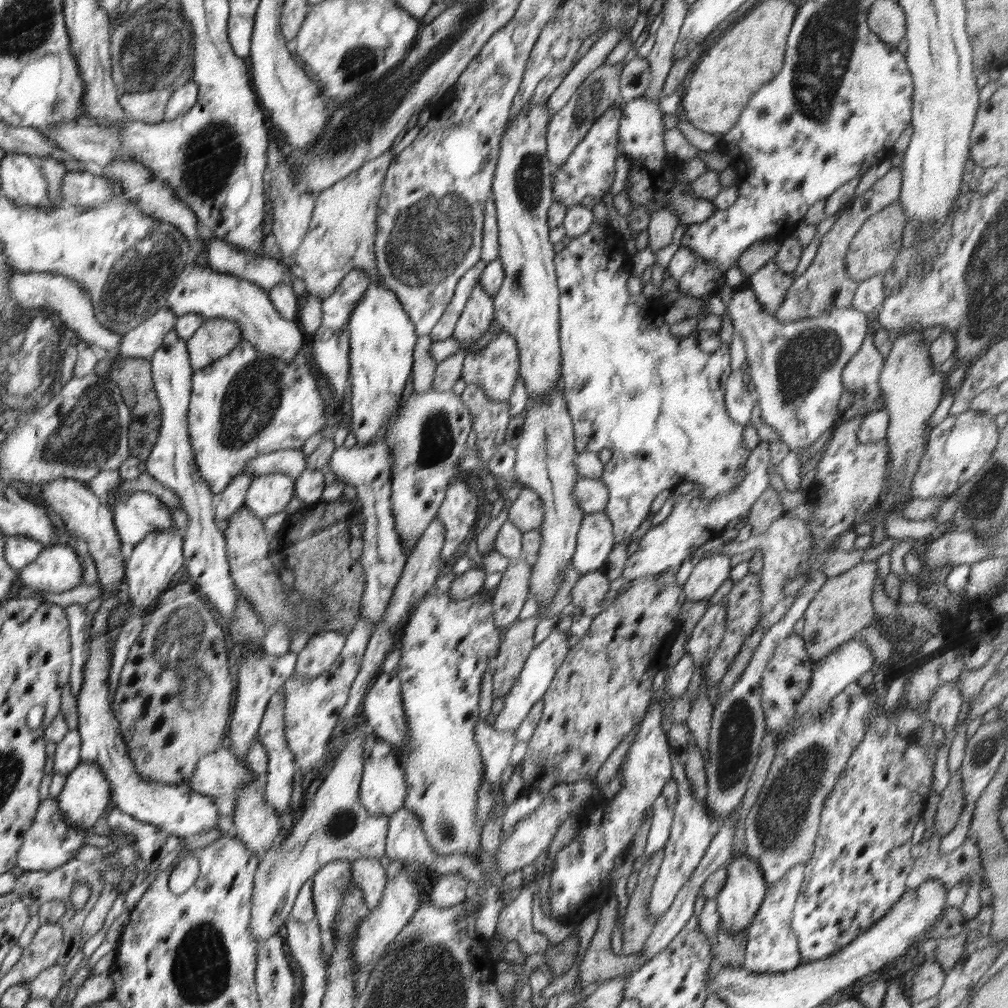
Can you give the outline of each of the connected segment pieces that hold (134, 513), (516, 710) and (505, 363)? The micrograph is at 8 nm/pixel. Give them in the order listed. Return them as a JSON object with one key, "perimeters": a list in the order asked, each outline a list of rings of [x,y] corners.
{"perimeters":[[[[122,481],[118,484],[109,494],[103,497],[104,502],[112,508],[113,511],[113,523],[116,525],[117,532],[120,534],[122,541],[122,552],[125,552],[126,558],[130,558],[134,547],[142,542],[150,532],[158,530],[169,530],[169,528],[175,528],[175,524],[171,515],[171,510],[162,503],[154,494],[150,494],[147,491],[140,491],[134,493],[122,494],[120,499],[117,499],[114,506],[109,501],[109,496],[114,494],[116,490],[122,485]]],[[[554,629],[550,636],[546,636],[546,638],[530,652],[530,656],[528,660],[526,660],[522,672],[518,675],[513,687],[510,687],[508,694],[503,699],[502,710],[494,715],[492,729],[494,729],[496,733],[516,732],[528,712],[530,712],[530,708],[532,708],[538,700],[542,700],[558,668],[561,668],[566,654],[571,650],[570,645],[568,645],[568,636],[569,633],[564,635],[564,633]]],[[[502,331],[488,344],[481,343],[467,353],[463,362],[461,379],[465,385],[474,384],[474,382],[482,385],[488,400],[508,402],[514,391],[517,376],[519,376],[519,350],[514,337]]]]}

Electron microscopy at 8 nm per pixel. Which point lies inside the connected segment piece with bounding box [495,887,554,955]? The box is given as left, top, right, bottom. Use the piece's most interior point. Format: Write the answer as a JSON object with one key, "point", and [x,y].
{"point":[514,923]}

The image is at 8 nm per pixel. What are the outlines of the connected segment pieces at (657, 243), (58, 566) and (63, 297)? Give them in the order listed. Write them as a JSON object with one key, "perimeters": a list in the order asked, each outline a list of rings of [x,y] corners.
{"perimeters":[[[[670,207],[656,209],[649,217],[649,225],[645,228],[648,231],[648,248],[654,254],[664,250],[672,242],[672,234],[678,226],[677,214]]],[[[67,544],[46,546],[33,563],[18,570],[18,585],[50,593],[72,590],[82,583],[80,561]]],[[[14,268],[8,275],[8,288],[11,297],[18,301],[22,309],[38,308],[45,311],[52,309],[52,312],[58,314],[62,321],[62,326],[73,330],[80,341],[86,342],[88,346],[97,348],[103,354],[116,353],[121,343],[121,335],[104,328],[93,314],[93,304],[91,296],[83,290],[77,283],[69,280],[66,276],[57,273],[38,272],[24,273]]]]}

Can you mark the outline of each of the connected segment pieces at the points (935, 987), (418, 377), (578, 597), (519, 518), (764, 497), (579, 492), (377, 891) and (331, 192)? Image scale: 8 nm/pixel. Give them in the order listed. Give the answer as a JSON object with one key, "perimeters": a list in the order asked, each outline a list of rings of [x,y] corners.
{"perimeters":[[[[924,961],[919,965],[919,969],[912,978],[912,992],[908,1000],[911,1006],[933,996],[937,996],[945,981],[945,974],[939,963],[934,961]]],[[[429,334],[417,337],[415,342],[411,373],[414,381],[412,382],[414,393],[418,393],[418,395],[432,390],[432,382],[435,379],[437,364],[430,352],[432,343],[433,340]]],[[[603,570],[583,573],[570,592],[571,603],[582,608],[586,616],[596,618],[606,608],[602,608],[605,594],[610,591],[610,580]]],[[[528,487],[522,488],[507,511],[507,520],[518,527],[520,532],[538,529],[545,517],[544,505],[539,494]]],[[[770,486],[752,504],[744,522],[752,526],[752,537],[757,538],[780,516],[783,516],[782,501],[779,493]]],[[[580,477],[573,488],[573,499],[577,507],[587,515],[603,511],[608,504],[608,491],[601,479],[587,479]]],[[[358,858],[353,861],[351,876],[364,895],[367,911],[379,905],[387,885],[384,872],[380,858]]],[[[394,150],[365,162],[358,171],[326,188],[316,198],[306,236],[294,252],[294,262],[302,268],[302,280],[309,295],[327,299],[346,274],[355,268],[365,270],[369,284],[381,281],[375,261],[376,215],[386,172],[393,163]]]]}

